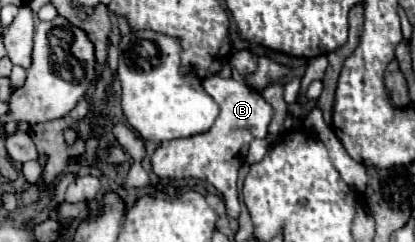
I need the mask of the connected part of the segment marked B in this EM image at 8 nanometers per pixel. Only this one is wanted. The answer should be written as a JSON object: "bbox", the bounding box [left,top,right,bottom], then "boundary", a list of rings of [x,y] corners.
{"bbox":[153,75,273,219],"boundary":[[[211,75],[203,81],[205,91],[221,105],[221,113],[209,129],[209,133],[201,133],[197,137],[187,137],[187,139],[177,139],[177,141],[167,141],[161,143],[153,157],[153,173],[159,179],[203,179],[211,183],[225,199],[227,203],[227,215],[231,219],[239,219],[241,207],[237,199],[237,171],[243,165],[243,159],[247,155],[249,143],[259,137],[267,137],[267,125],[273,117],[271,105],[255,91],[249,89],[245,83],[233,83],[233,79],[223,79],[219,75]]]}

